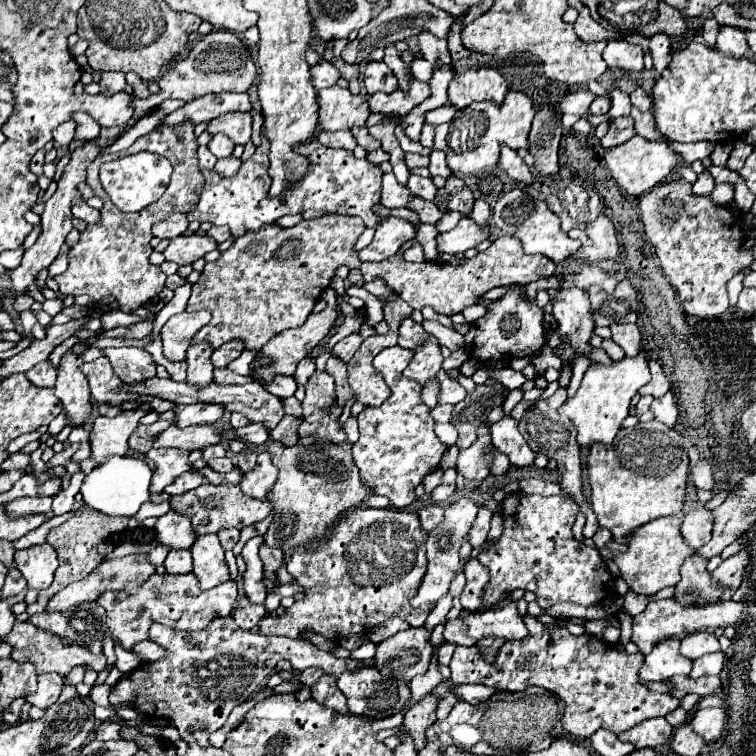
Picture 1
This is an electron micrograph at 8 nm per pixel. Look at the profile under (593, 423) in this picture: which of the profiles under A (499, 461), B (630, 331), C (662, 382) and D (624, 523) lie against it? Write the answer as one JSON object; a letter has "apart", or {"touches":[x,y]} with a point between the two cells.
{"A":"apart","B":{"touches":[635,355]},"C":{"touches":[650,376]},"D":{"touches":[607,443]}}

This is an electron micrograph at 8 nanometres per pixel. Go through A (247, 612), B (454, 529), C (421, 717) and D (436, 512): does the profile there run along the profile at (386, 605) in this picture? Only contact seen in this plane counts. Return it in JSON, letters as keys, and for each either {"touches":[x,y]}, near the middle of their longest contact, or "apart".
{"A":{"touches":[262,620]},"B":{"touches":[421,580]},"C":"apart","D":{"touches":[421,524]}}

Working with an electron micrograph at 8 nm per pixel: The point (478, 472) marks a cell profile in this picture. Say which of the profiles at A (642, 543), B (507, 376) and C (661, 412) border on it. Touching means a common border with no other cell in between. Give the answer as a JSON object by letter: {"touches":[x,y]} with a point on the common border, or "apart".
{"A":"apart","B":"apart","C":"apart"}

